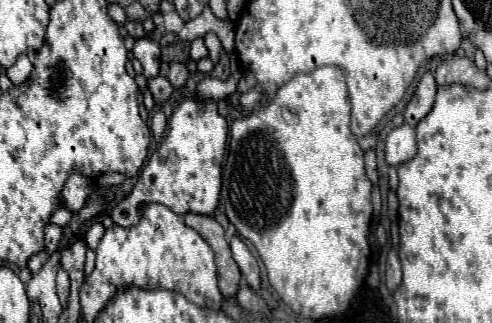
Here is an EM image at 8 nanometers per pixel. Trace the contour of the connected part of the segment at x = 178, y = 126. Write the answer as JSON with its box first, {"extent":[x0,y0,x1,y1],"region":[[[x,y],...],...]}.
{"extent":[111,98,227,228],"region":[[[195,98],[183,100],[171,120],[165,140],[161,142],[159,150],[155,150],[143,166],[135,188],[129,192],[121,204],[111,210],[111,218],[115,224],[129,228],[139,222],[139,204],[159,202],[171,208],[175,214],[183,216],[187,212],[193,214],[213,214],[219,204],[221,192],[221,164],[225,156],[227,144],[227,122],[217,112],[217,104],[213,100],[199,102]]]}

